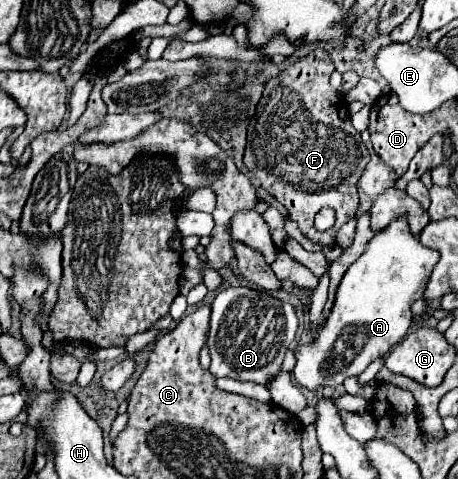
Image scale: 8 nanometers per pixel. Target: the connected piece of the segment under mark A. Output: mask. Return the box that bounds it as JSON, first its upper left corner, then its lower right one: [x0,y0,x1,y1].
[293,219,439,391]

